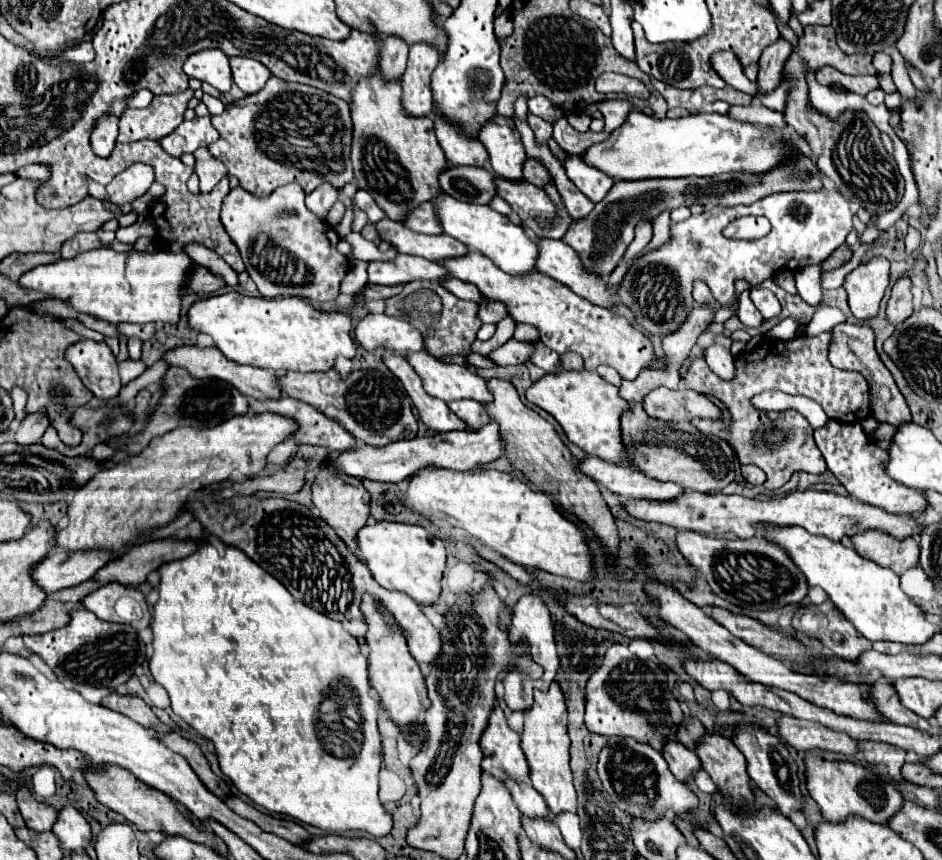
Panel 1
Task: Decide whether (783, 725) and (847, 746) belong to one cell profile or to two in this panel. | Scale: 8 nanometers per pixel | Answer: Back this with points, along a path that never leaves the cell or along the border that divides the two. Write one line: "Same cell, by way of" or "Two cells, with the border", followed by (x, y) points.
Same cell, by way of (789, 734)

